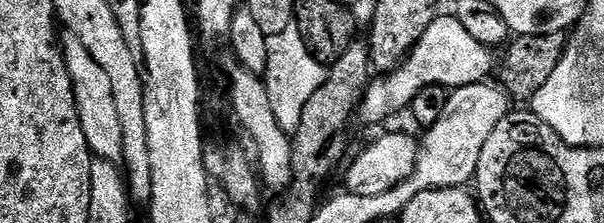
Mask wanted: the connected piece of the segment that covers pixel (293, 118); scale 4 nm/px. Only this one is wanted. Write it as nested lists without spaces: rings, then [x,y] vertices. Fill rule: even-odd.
[[[295,23],[286,27],[280,37],[268,38],[268,69],[262,80],[270,95],[270,111],[274,111],[274,119],[278,119],[278,127],[282,127],[284,133],[291,135],[296,132],[298,123],[302,123],[306,103],[310,103],[314,91],[322,87],[325,76],[325,66],[319,65],[310,55]]]

